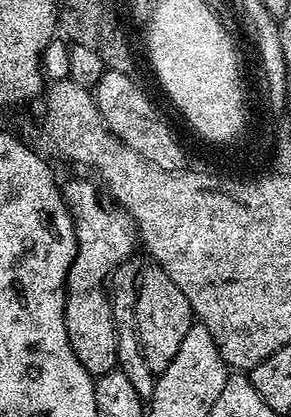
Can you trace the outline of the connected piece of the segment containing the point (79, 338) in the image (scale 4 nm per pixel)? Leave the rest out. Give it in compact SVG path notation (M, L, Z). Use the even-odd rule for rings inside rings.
M72 179L68 184L63 184L62 194L64 203L68 206L69 211L72 213L72 224L76 227L76 256L72 262L71 269L68 270L68 281L66 284L66 294L64 297L64 320L66 321L66 333L70 337L70 345L74 349L74 357L78 357L78 361L82 361L82 369L86 369L93 377L99 377L117 370L116 366L116 326L112 320L112 304L110 302L109 292L106 290L106 284L109 282L110 276L121 263L129 258L128 255L135 247L138 247L138 232L136 224L132 222L131 215L127 211L121 209L119 206L111 205L107 207L106 204L100 200L100 195L96 192L96 187L92 183L87 183L84 179Z

